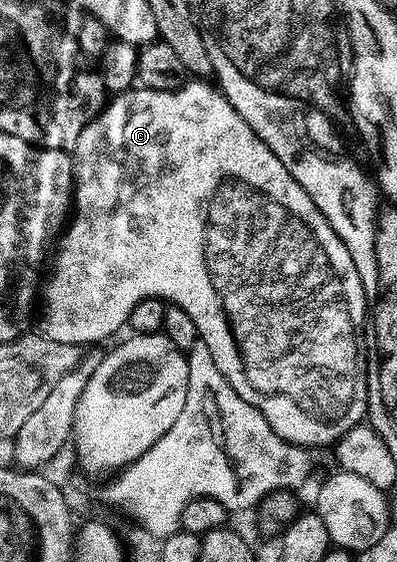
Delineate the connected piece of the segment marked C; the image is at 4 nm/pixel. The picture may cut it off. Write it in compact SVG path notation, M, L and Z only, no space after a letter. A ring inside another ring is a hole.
M191 78L172 89L132 87L118 93L98 116L87 123L85 130L81 130L81 138L77 138L73 149L73 215L69 227L58 241L53 256L55 269L52 272L50 269L45 284L45 295L41 300L41 334L53 342L86 346L98 340L107 340L119 327L122 329L137 302L145 298L176 304L185 310L185 314L189 314L189 318L193 318L200 341L209 346L209 354L213 354L213 362L217 362L217 370L221 370L225 382L229 382L229 386L233 386L233 390L237 390L237 394L245 398L249 406L262 414L265 422L269 422L280 438L308 450L323 448L326 444L334 446L346 432L364 423L367 416L367 295L361 274L357 274L357 266L345 242L341 242L333 226L329 226L325 214L317 210L313 198L305 194L301 182L297 182L297 178L285 170L281 158L277 158L277 154L265 146L249 122L245 122L245 118L233 110L218 87L214 83L207 83L211 82L203 78Z

